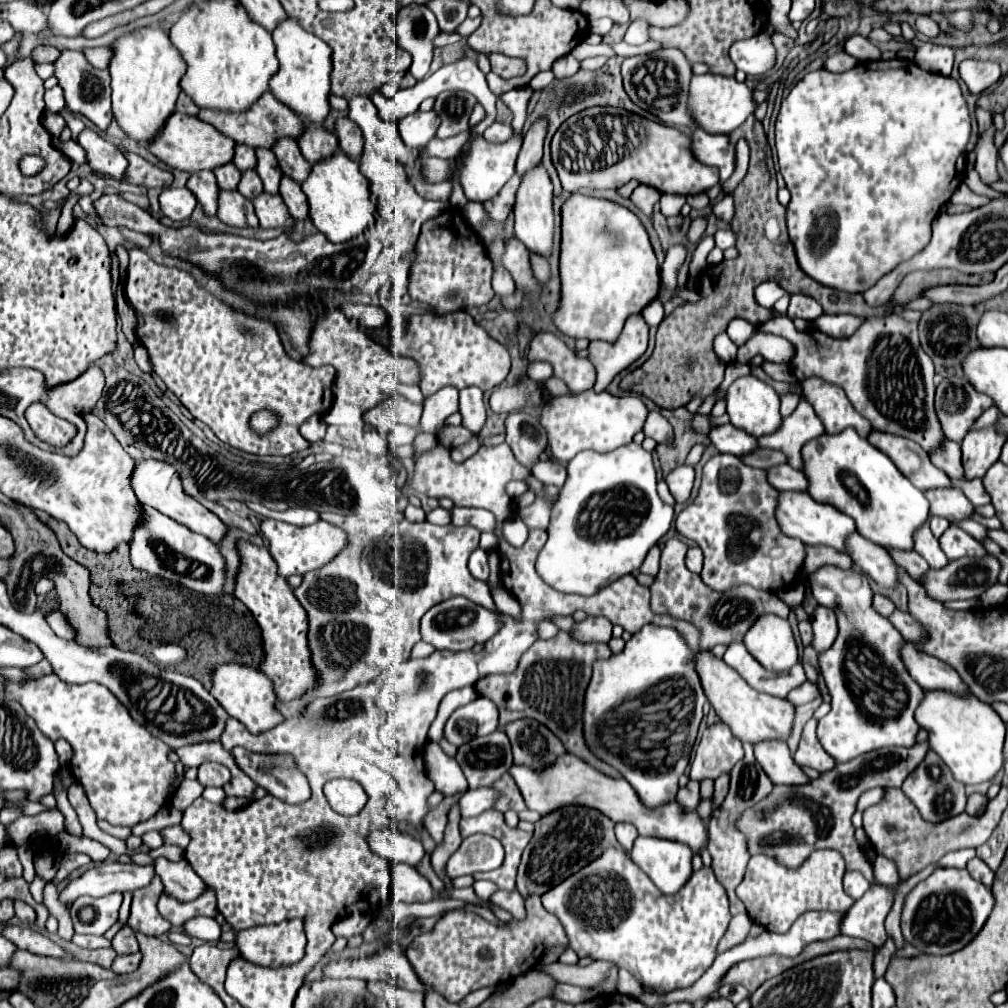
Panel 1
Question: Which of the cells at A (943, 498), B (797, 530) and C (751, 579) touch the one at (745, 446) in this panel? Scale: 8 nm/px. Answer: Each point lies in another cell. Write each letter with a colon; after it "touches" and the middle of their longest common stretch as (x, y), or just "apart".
A: apart
B: apart
C: touches (729, 454)

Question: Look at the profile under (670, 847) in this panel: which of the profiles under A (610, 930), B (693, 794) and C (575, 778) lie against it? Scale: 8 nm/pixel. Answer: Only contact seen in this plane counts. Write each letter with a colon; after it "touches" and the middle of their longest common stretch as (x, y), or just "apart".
A: touches (652, 880)
B: apart
C: touches (670, 840)

